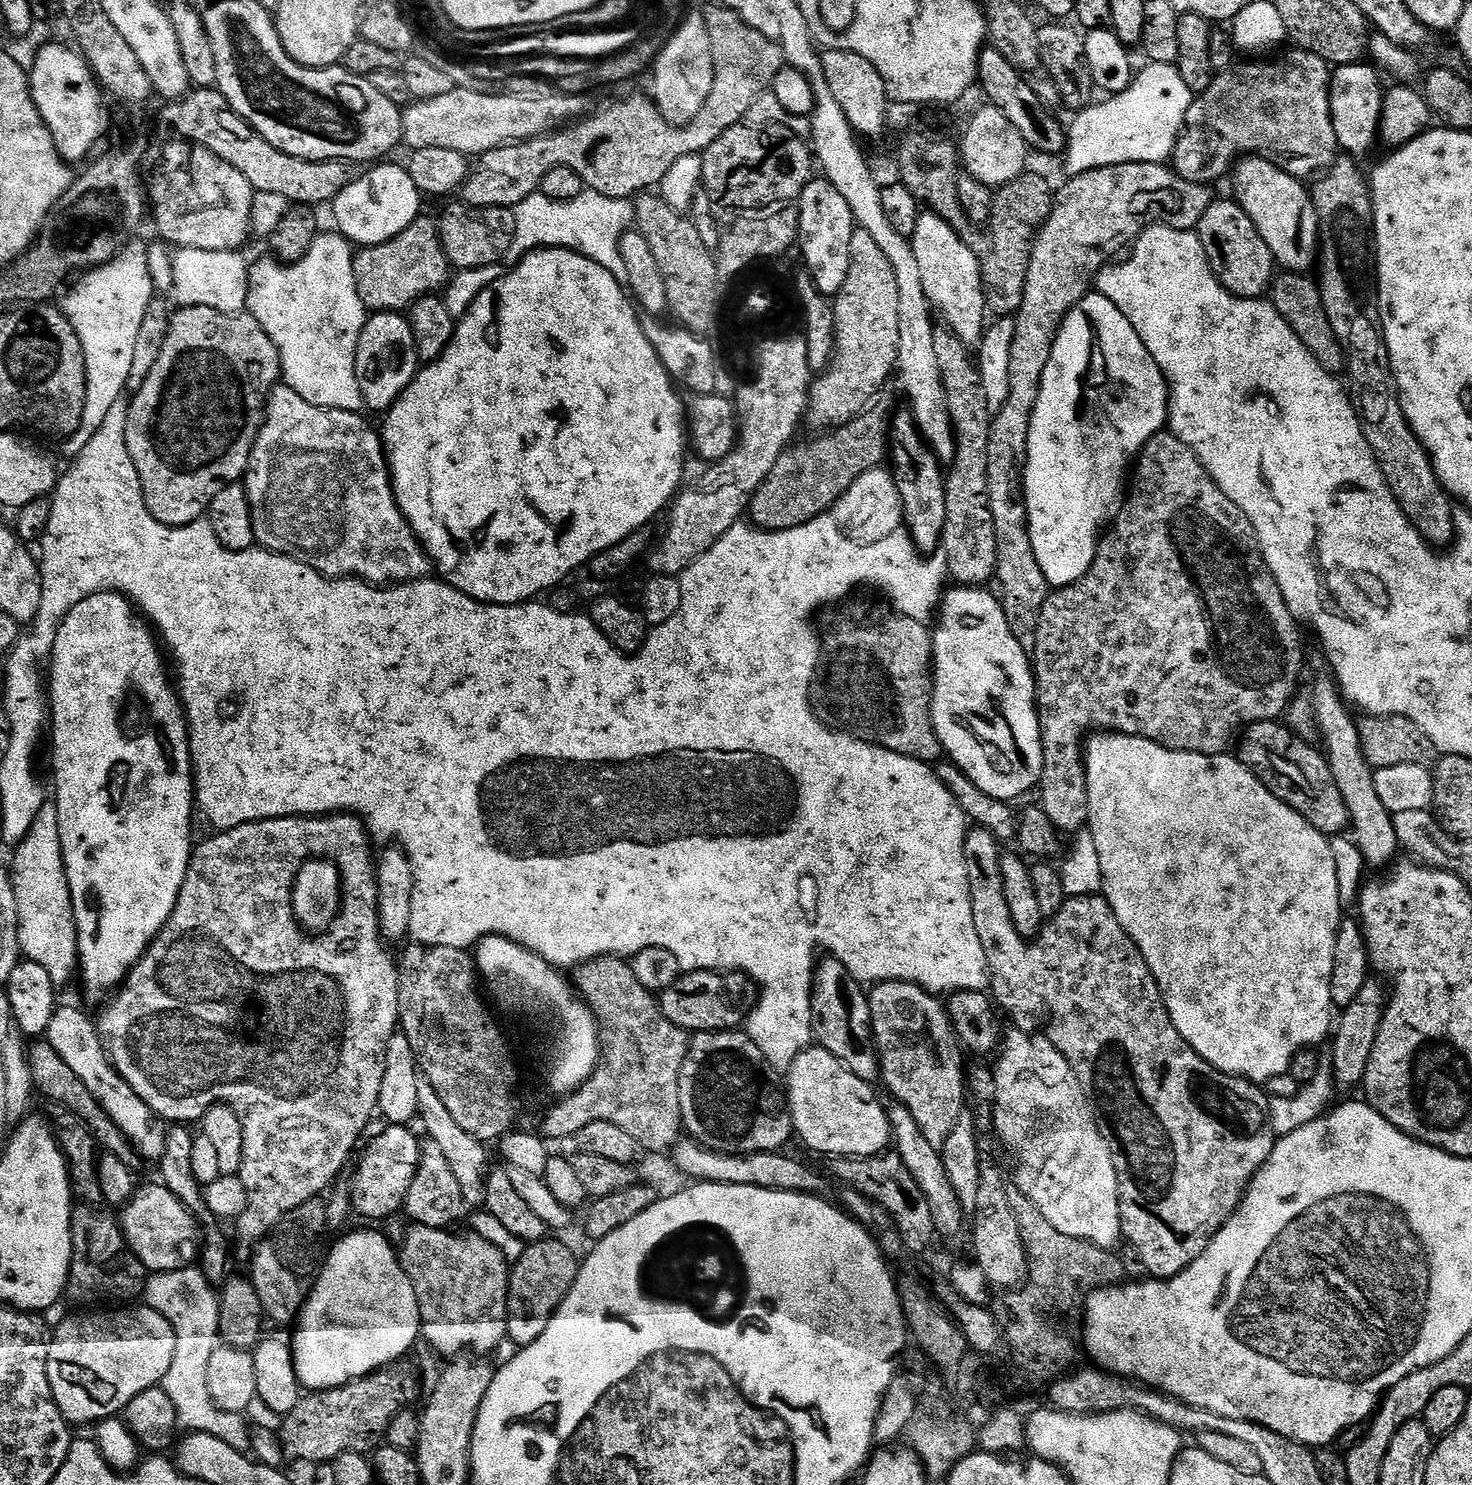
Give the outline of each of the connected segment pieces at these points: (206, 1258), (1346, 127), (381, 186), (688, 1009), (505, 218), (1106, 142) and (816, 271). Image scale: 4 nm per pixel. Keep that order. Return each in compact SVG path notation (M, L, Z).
M172 1126L168 1128L166 1134L166 1150L162 1152L162 1158L158 1162L160 1168L159 1179L165 1188L170 1190L170 1194L174 1194L174 1198L178 1198L178 1202L182 1202L182 1206L186 1206L186 1210L190 1210L190 1214L200 1225L202 1236L202 1247L198 1257L198 1266L204 1271L204 1277L211 1282L213 1286L220 1286L224 1283L229 1275L228 1270L228 1240L220 1233L221 1226L218 1219L207 1208L204 1201L204 1188L194 1178L193 1165L191 1157L193 1157L194 1132L188 1126Z
M1368 62L1337 67L1332 72L1332 87L1330 88L1330 110L1332 111L1337 145L1343 151L1344 148L1348 151L1345 153L1356 158L1360 158L1363 152L1370 151L1372 143L1377 143L1380 130L1380 111L1384 97L1382 83L1380 84L1381 73L1371 63L1368 63L1369 65L1366 63Z
M380 162L375 166L369 167L365 174L357 175L356 179L350 182L350 186L346 186L346 190L342 190L336 195L335 200L331 201L332 216L336 219L339 235L345 240L356 246L367 246L370 244L381 244L390 238L394 238L398 234L402 234L402 230L406 230L406 226L410 226L421 215L420 200L422 201L422 193L418 190L418 186L414 186L414 178L410 178L407 167L403 163L388 164L392 162Z
M684 972L665 992L659 993L658 1003L662 1014L682 1031L727 1032L745 1023L746 1017L756 1007L758 985L743 972Z
M463 202L452 204L438 216L440 241L453 269L490 267L501 263L514 238L516 218L511 208L475 208Z
M1150 62L1146 66L1135 73L1126 90L1075 113L1076 121L1066 132L1066 155L1063 157L1072 176L1115 164L1162 164L1171 157L1194 93L1175 65Z
M813 178L800 195L799 214L798 249L802 252L805 273L820 293L829 298L835 297L849 273L850 240L856 231L853 212L846 198L832 183L823 178Z

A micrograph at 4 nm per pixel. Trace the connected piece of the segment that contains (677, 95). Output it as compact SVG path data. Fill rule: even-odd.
M690 11L675 25L676 33L663 42L650 68L651 99L670 126L689 124L702 110L714 86L714 54L710 50L710 34L699 11ZM677 27L677 28L676 28Z

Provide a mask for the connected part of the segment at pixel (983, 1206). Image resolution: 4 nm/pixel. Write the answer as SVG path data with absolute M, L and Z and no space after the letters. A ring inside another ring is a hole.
M988 1161L980 1162L980 1185L974 1215L976 1229L972 1232L972 1248L976 1251L975 1263L988 1275L989 1285L1000 1287L1000 1290L1012 1290L1027 1277L1028 1259L1024 1244L1020 1240L1018 1222L1014 1218L1014 1210L1010 1210L1010 1202L1006 1202L1004 1193L1005 1181L1000 1180L1000 1172Z

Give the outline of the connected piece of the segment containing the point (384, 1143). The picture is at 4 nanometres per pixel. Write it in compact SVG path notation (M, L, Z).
M402 1124L385 1129L369 1142L364 1153L359 1153L360 1165L350 1183L352 1211L357 1217L365 1216L368 1220L384 1220L399 1213L406 1202L406 1194L410 1194L410 1182L414 1182L414 1174L418 1174L421 1137L416 1137L411 1127Z

